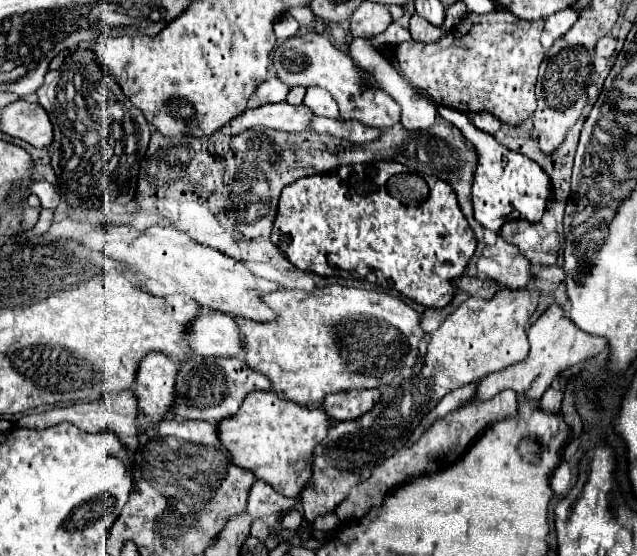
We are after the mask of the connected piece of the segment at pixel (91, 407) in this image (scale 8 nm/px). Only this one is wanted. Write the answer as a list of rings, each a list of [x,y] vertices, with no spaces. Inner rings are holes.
[[[122,391],[120,395],[110,395],[104,397],[102,401],[92,401],[92,403],[76,403],[70,407],[54,407],[42,413],[32,413],[32,415],[24,415],[18,421],[18,427],[26,427],[26,429],[48,429],[52,425],[58,423],[72,423],[78,429],[86,431],[86,433],[102,433],[106,429],[114,431],[118,435],[118,439],[124,445],[130,445],[133,453],[136,452],[136,445],[138,445],[138,425],[136,425],[136,413],[138,413],[138,405],[136,405],[136,397],[132,391]]]

